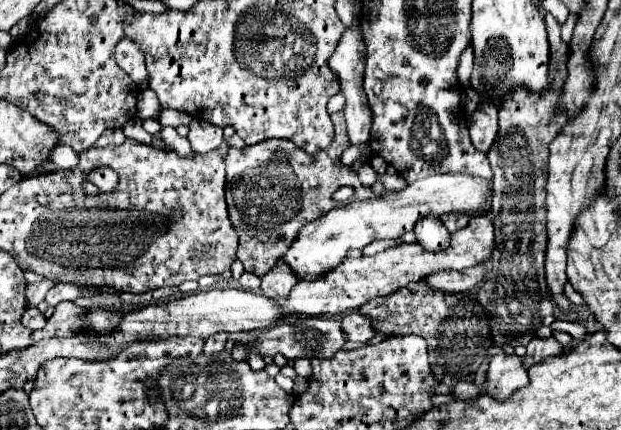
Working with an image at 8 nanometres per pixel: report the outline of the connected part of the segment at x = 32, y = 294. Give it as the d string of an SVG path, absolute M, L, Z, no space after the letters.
M40 279L36 283L28 283L26 285L26 301L30 307L36 307L40 301L44 301L44 295L54 287L52 281L46 281L46 279Z

